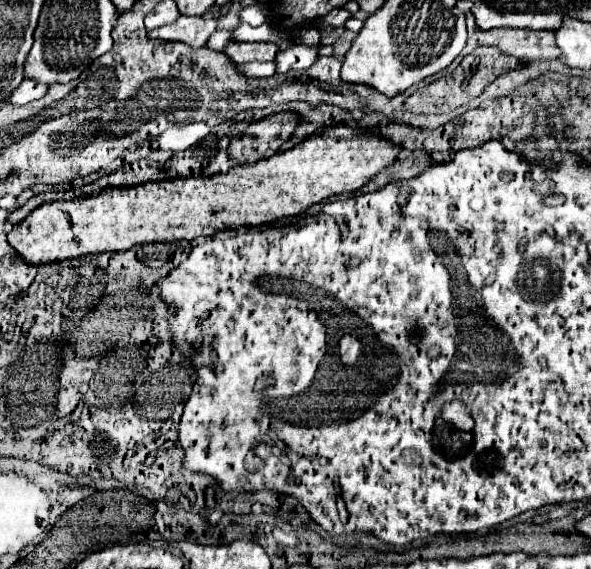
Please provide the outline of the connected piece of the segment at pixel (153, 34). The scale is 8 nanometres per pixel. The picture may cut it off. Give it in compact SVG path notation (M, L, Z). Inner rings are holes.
M180 16L172 24L160 26L158 30L150 30L148 38L184 42L192 48L202 48L214 30L216 30L216 20L214 18L202 18L202 16L186 18L186 16Z

